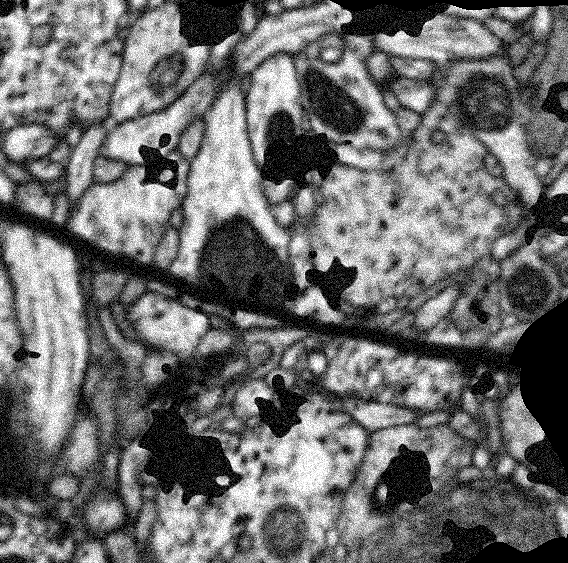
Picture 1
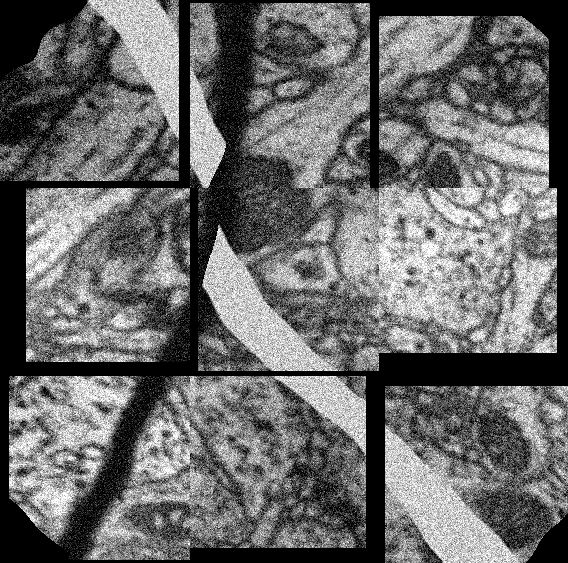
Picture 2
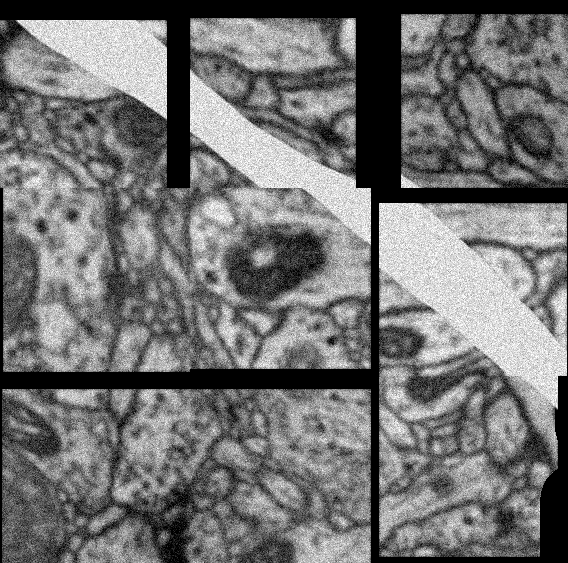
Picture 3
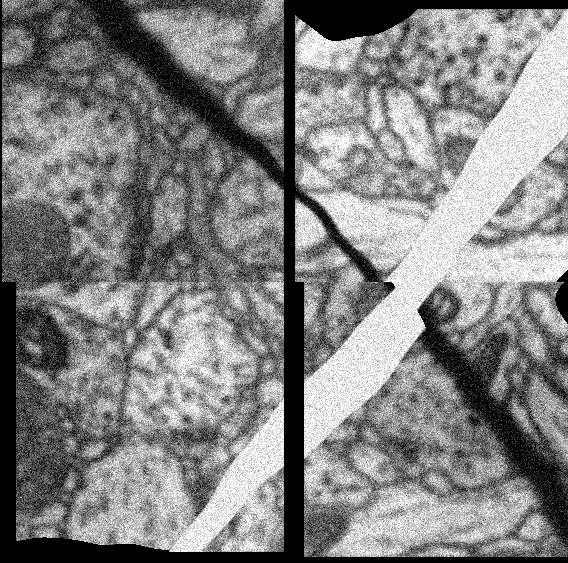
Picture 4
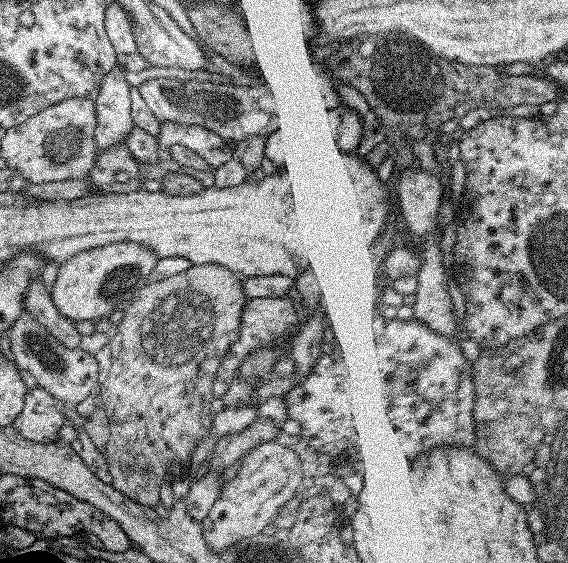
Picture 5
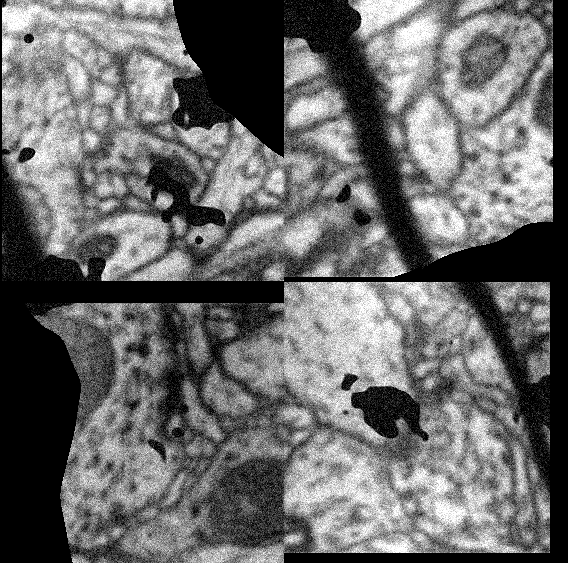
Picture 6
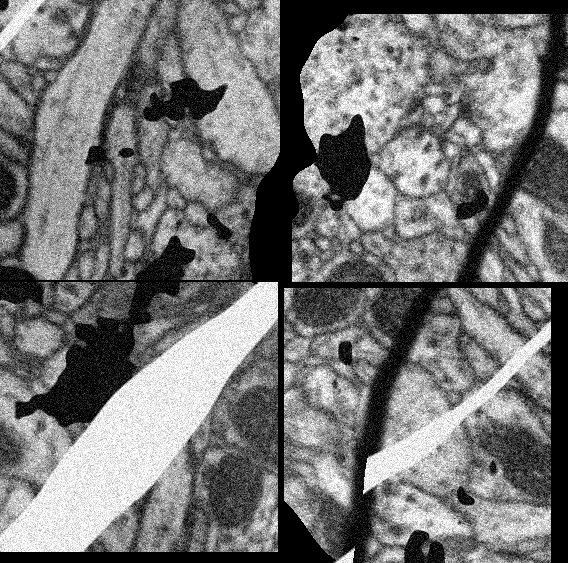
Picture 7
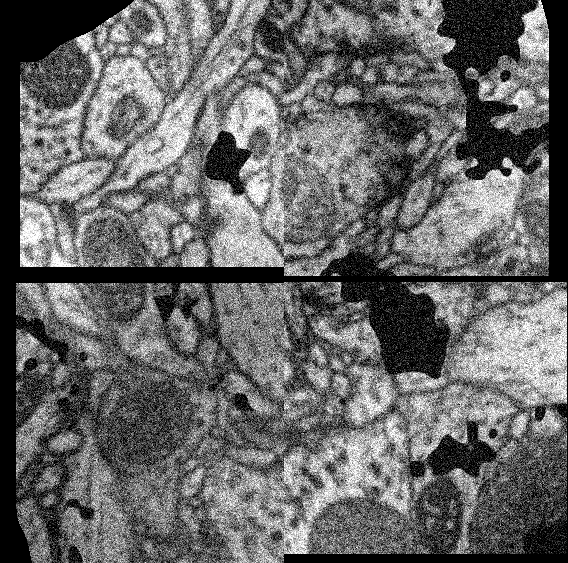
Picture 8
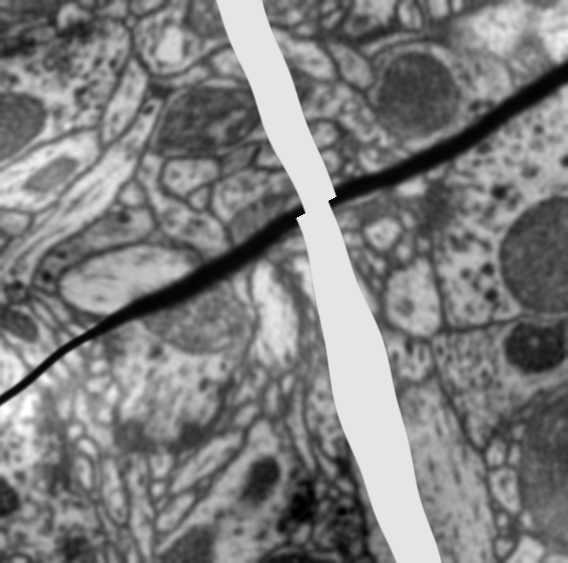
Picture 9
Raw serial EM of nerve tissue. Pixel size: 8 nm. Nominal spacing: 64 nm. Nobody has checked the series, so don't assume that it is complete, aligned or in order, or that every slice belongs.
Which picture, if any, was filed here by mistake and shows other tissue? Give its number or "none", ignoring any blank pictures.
7

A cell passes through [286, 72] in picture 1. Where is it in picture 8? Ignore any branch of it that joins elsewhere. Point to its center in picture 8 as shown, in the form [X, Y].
[250, 131]

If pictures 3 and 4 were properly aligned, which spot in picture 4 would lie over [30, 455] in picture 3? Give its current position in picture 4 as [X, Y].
[37, 372]

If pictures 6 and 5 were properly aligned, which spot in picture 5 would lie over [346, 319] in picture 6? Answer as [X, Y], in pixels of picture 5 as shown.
[446, 560]

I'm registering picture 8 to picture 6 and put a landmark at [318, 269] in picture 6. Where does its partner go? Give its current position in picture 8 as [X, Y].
[42, 426]

